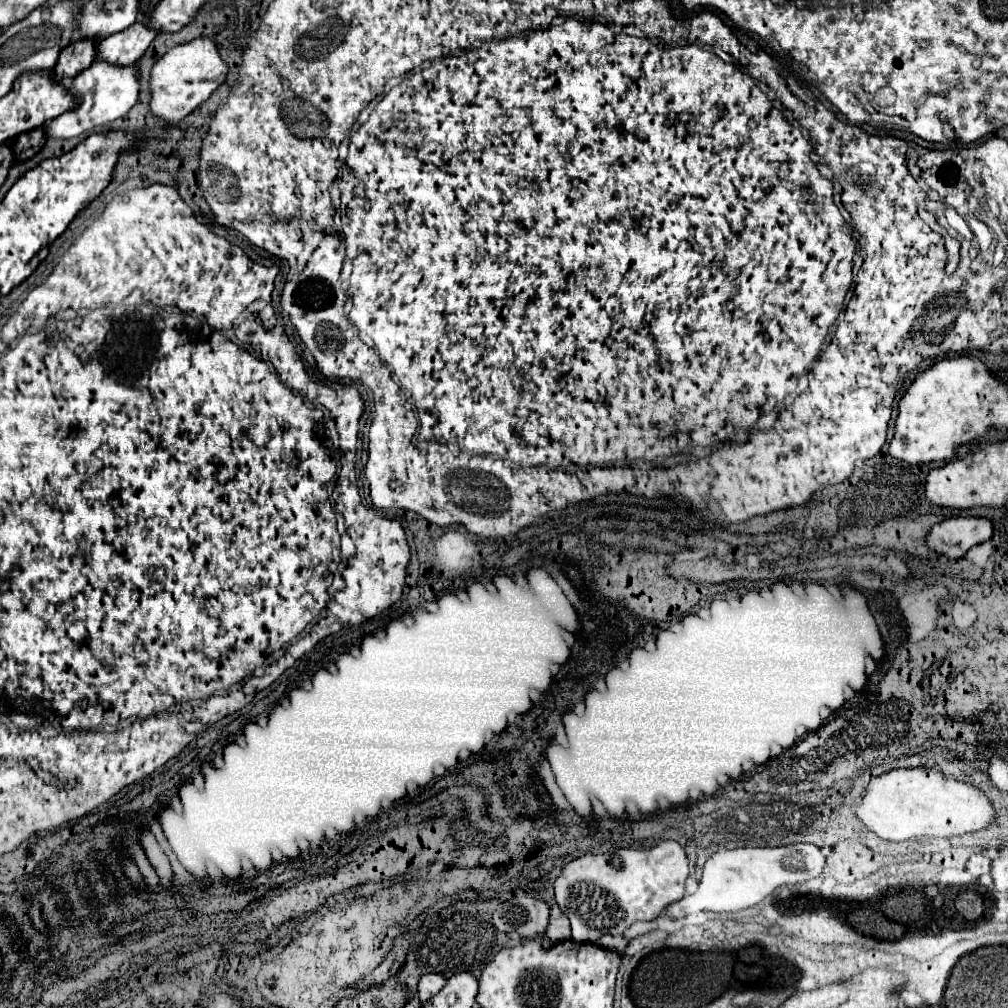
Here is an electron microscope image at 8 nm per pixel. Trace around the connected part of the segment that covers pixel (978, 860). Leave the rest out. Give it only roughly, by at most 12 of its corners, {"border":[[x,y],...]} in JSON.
{"border":[[982,853],[968,859],[966,869],[974,877],[990,871],[990,859]]}

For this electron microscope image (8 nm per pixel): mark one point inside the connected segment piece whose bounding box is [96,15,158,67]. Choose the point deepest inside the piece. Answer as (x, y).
(128, 46)

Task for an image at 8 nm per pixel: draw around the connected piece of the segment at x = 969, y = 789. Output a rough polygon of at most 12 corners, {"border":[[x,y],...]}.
{"border":[[934,767],[872,777],[852,811],[886,841],[996,821],[984,791]]}

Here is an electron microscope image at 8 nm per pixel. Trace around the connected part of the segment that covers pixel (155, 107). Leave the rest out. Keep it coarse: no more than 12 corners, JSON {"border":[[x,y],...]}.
{"border":[[212,37],[152,67],[152,115],[184,119],[226,81]]}

